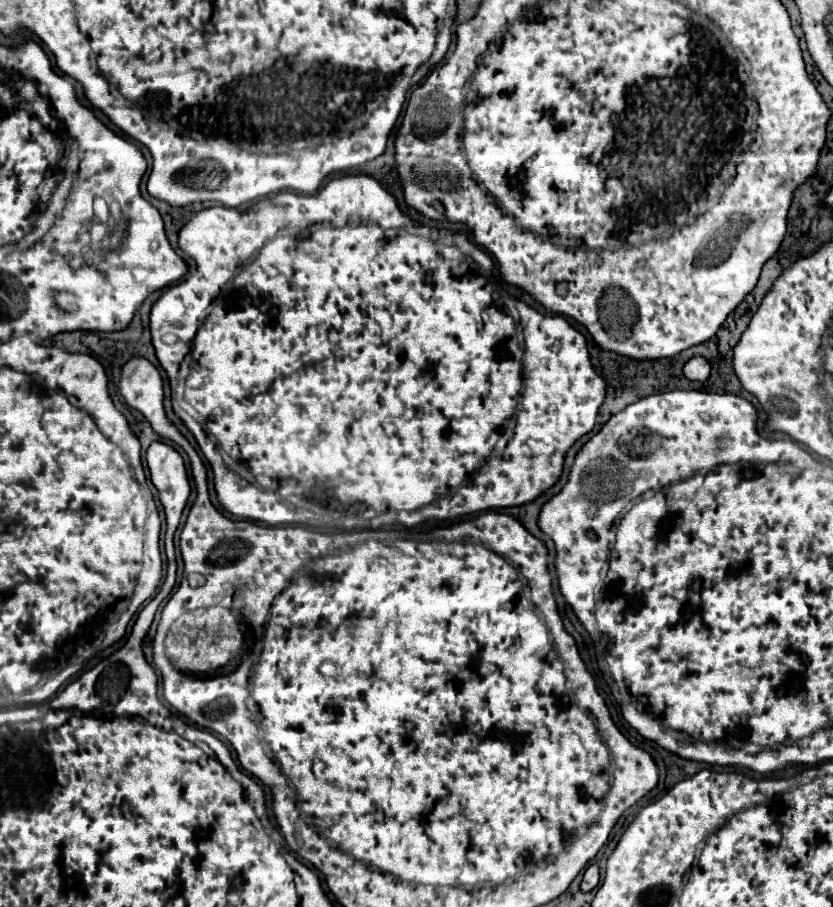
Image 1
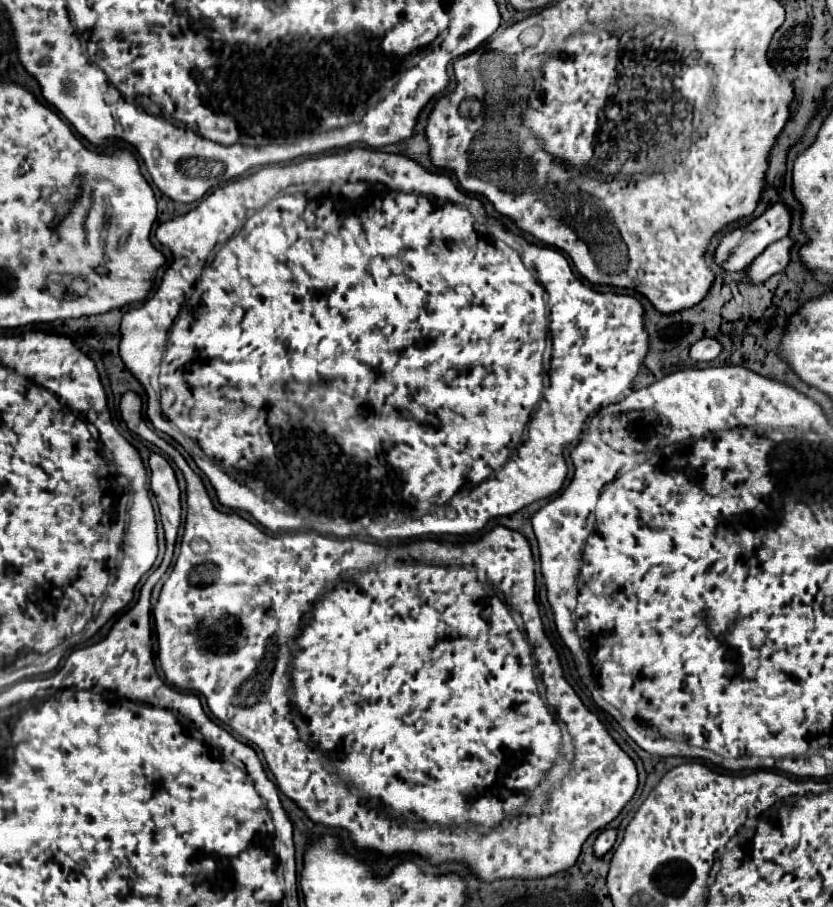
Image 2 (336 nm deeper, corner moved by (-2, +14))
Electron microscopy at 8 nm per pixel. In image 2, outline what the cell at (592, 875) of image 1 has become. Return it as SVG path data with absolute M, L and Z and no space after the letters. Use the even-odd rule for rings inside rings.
M604 830L594 842L594 854L602 858L614 846L614 842L616 842L616 830Z

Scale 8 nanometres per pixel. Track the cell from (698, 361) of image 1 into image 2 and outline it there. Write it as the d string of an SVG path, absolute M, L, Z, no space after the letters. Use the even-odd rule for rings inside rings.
M702 338L696 344L692 344L690 358L698 362L710 362L720 354L720 350L722 350L720 342L716 342L714 338Z

